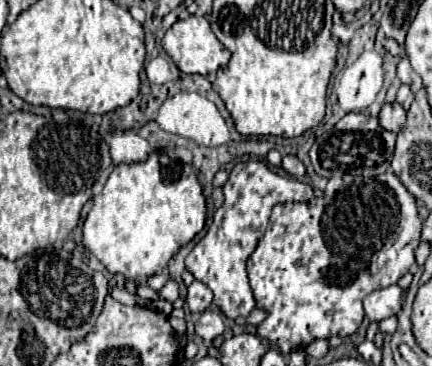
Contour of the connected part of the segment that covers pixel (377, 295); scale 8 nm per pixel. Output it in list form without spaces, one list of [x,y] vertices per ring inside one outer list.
[[[391,284],[387,288],[379,288],[379,290],[373,290],[371,294],[365,296],[363,300],[363,306],[365,306],[365,316],[371,320],[371,322],[381,322],[393,314],[399,312],[401,304],[401,294],[403,290],[397,286],[397,284]]]

